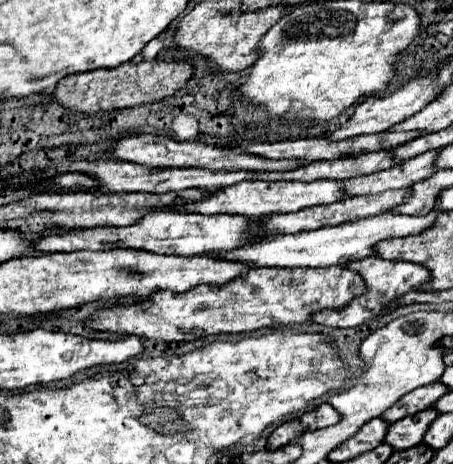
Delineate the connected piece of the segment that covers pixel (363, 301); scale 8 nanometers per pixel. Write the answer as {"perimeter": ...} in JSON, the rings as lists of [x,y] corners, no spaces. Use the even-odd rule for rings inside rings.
{"perimeter":[[[367,257],[367,259],[361,259],[361,261],[351,261],[347,267],[357,271],[365,279],[367,291],[361,297],[353,299],[341,311],[319,311],[319,313],[315,313],[313,315],[315,323],[327,325],[327,327],[359,327],[359,325],[379,317],[381,313],[385,313],[391,307],[391,303],[397,301],[401,295],[415,291],[421,285],[425,285],[427,281],[431,281],[431,275],[429,275],[429,271],[425,271],[423,265],[409,263],[409,261],[387,261],[387,259],[381,259],[381,257]]]}

